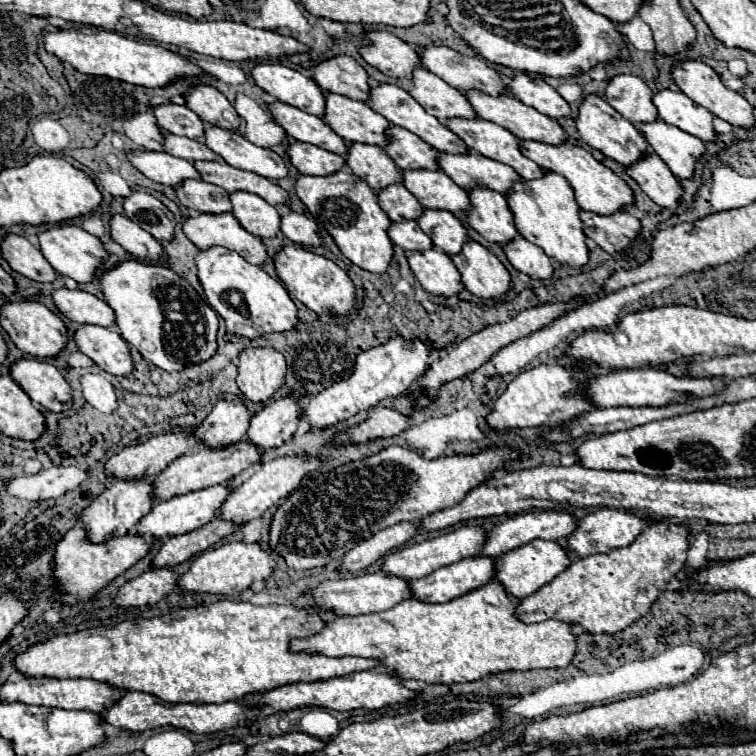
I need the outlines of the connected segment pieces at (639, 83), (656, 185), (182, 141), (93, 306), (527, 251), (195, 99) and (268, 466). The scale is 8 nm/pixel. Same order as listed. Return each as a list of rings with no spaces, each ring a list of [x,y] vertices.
[[[616,75],[606,89],[606,101],[630,123],[652,123],[658,119],[652,97],[654,91],[636,75]]]
[[[648,153],[642,161],[630,165],[628,175],[660,207],[676,209],[680,205],[684,189],[680,187],[680,181],[672,175],[670,167],[656,153]]]
[[[164,133],[164,147],[166,153],[174,157],[182,157],[188,161],[224,161],[218,153],[210,151],[202,141],[194,141],[188,137],[178,137],[172,133]]]
[[[62,287],[62,289],[56,289],[52,297],[60,313],[64,313],[70,321],[76,321],[78,325],[112,327],[116,323],[116,315],[112,307],[86,291],[80,291],[80,289],[70,291]]]
[[[516,237],[506,245],[506,257],[512,267],[520,273],[526,273],[532,279],[550,279],[554,273],[550,257],[534,243],[524,237]]]
[[[198,85],[186,93],[186,105],[210,125],[220,129],[236,131],[240,125],[240,115],[232,107],[232,103],[216,91],[212,85]]]
[[[294,455],[294,457],[282,457],[282,459],[274,459],[270,463],[262,463],[256,473],[244,481],[240,487],[236,487],[228,497],[226,501],[222,503],[220,511],[218,511],[218,517],[220,519],[226,519],[234,525],[242,525],[242,523],[248,523],[252,519],[258,519],[262,517],[262,513],[274,505],[278,505],[282,499],[286,499],[302,481],[302,477],[314,469],[318,469],[322,463],[318,457],[308,457],[308,455]]]

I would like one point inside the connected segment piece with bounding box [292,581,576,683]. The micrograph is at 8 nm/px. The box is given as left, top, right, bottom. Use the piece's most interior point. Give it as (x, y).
(476, 635)

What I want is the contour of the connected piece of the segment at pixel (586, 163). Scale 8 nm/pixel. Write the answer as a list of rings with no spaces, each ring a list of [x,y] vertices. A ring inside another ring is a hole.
[[[522,141],[520,143],[522,153],[536,161],[542,169],[558,173],[568,179],[576,193],[576,201],[584,211],[592,211],[596,215],[614,215],[620,209],[628,209],[634,203],[634,193],[628,187],[628,183],[618,177],[614,171],[604,167],[600,161],[596,161],[588,151],[582,147],[576,147],[572,143],[562,143],[562,145],[546,145],[538,141]]]

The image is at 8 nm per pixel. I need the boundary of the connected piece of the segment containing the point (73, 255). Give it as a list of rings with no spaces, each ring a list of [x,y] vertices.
[[[72,223],[54,225],[54,227],[46,229],[46,231],[42,231],[38,235],[38,239],[40,239],[42,255],[48,259],[48,263],[60,275],[72,277],[78,283],[90,283],[94,279],[96,269],[102,269],[104,263],[106,263],[106,259],[108,259],[108,251],[104,249],[104,243],[98,237],[86,233],[82,227],[76,227]]]

